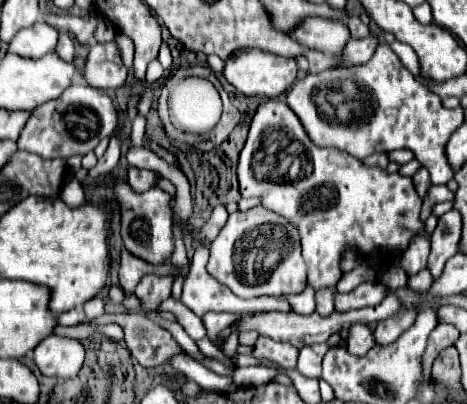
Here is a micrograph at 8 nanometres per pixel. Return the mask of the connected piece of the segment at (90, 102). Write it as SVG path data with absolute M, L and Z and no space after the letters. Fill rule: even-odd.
M73 83L59 99L53 99L51 103L43 103L43 107L35 107L31 111L31 117L27 125L21 131L21 137L17 141L21 151L35 153L43 159L69 159L71 155L87 155L93 151L101 139L111 137L117 131L119 115L111 101L111 97L95 89L87 83ZM69 103L71 103L71 123L69 123Z

